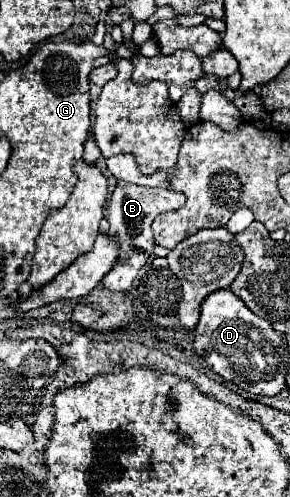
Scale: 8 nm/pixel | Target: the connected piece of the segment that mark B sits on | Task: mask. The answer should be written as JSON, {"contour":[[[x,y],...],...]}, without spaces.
{"contour":[[[119,181],[111,201],[109,201],[109,235],[117,241],[119,245],[119,255],[117,255],[117,263],[111,267],[111,271],[105,275],[103,285],[111,291],[123,291],[127,293],[131,289],[131,283],[135,279],[135,275],[139,273],[139,269],[147,263],[147,259],[153,253],[155,241],[153,241],[153,231],[151,231],[151,223],[153,219],[161,213],[161,211],[173,211],[179,209],[185,203],[185,195],[183,193],[173,193],[169,189],[151,189],[151,187],[141,187],[141,185],[133,185],[133,183],[125,183]]]}

